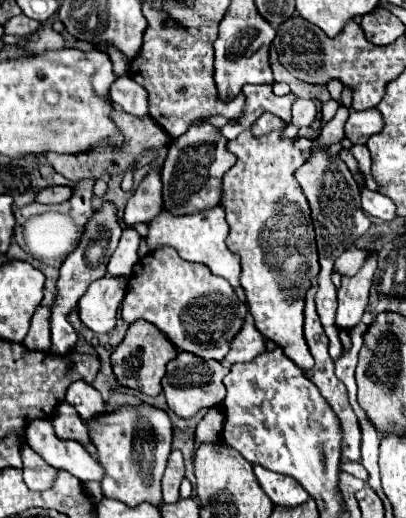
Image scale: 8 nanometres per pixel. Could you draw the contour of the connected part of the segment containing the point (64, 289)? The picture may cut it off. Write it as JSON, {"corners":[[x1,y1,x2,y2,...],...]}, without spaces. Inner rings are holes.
{"corners":[[108,202,108,204,102,206,102,210,94,212,92,220,86,224,86,230,82,234,82,240,80,240,78,248,72,254,68,254,68,258,60,266,60,278,56,282,56,298,54,298,54,304,50,308,50,312,52,312,50,314,50,332,52,332,52,348,50,348,50,352,52,354,66,354,76,344,78,336,76,336,76,330,72,328,72,324,68,322,68,314,76,308,76,302,86,292,86,288,94,280,106,276,106,264,108,264,108,258,112,256,112,252,118,246,120,234,122,234,122,230,118,226,116,206]]}

